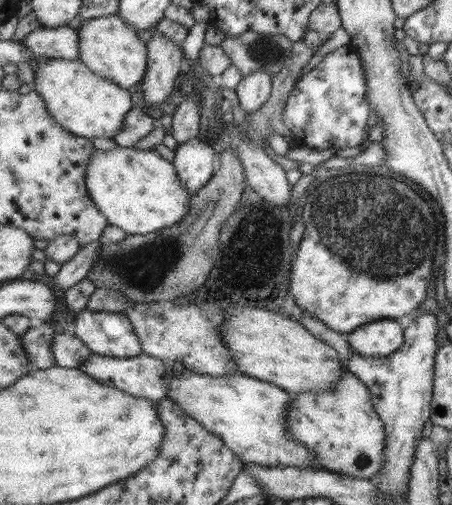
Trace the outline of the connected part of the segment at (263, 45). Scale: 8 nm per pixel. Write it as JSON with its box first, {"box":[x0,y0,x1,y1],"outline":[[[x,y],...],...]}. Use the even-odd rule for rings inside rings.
{"box":[218,30,292,76],"outline":[[[249,30],[240,35],[225,35],[218,46],[231,58],[231,64],[245,76],[261,68],[275,75],[289,63],[292,44],[283,35],[261,36]]]}

